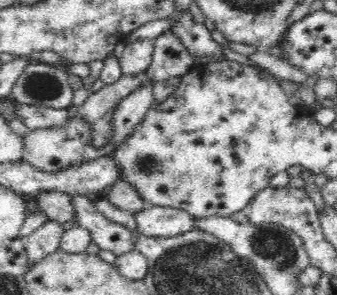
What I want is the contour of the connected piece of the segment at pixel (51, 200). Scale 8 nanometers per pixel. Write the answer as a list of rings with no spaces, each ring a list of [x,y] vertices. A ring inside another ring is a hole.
[[[38,191],[33,197],[49,220],[64,226],[79,226],[72,196],[60,191]]]

